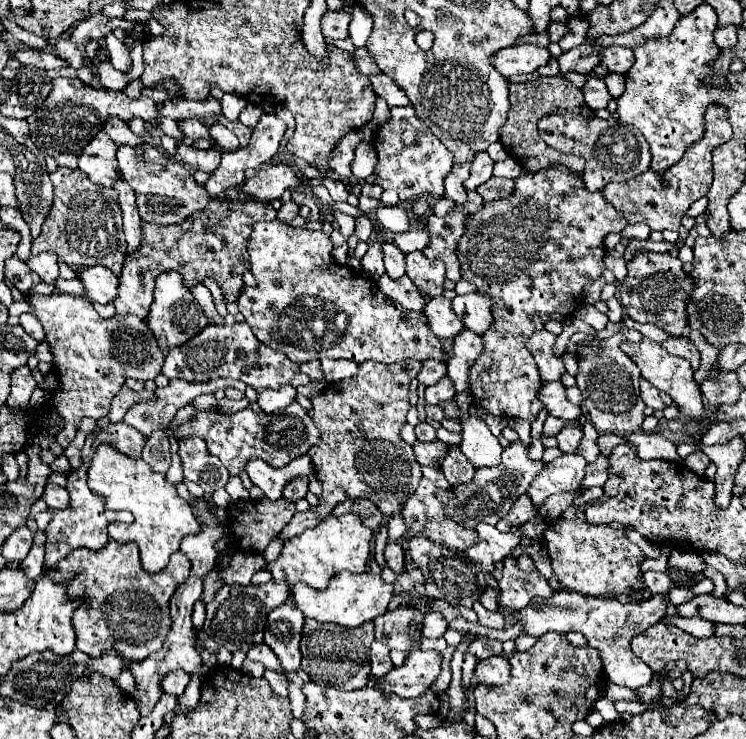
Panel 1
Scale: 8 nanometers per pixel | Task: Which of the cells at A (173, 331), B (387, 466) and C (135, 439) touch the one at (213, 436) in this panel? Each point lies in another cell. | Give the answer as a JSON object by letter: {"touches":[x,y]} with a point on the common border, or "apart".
{"A":"apart","B":{"touches":[316,428]},"C":"apart"}

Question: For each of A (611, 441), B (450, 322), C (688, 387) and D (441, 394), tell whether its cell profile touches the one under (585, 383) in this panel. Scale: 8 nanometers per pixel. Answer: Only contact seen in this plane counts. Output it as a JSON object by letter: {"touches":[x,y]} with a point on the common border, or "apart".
{"A":{"touches":[612,432]},"B":"apart","C":{"touches":[630,357]},"D":"apart"}

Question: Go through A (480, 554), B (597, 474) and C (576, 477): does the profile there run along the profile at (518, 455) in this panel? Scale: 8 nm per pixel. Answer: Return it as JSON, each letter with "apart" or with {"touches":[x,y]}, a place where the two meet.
{"A":{"touches":[485,523]},"B":"apart","C":{"touches":[535,477]}}

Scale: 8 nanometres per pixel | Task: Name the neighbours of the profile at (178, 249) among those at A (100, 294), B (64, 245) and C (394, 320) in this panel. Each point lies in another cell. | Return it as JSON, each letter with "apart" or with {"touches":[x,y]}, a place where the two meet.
{"A":{"touches":[116,290]},"B":{"touches":[122,265]},"C":{"touches":[249,238]}}

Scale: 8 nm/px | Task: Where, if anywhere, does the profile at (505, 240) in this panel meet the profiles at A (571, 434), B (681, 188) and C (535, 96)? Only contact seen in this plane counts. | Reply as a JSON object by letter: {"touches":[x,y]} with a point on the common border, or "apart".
{"A":"apart","B":{"touches":[614,206]},"C":{"touches":[555,164]}}

